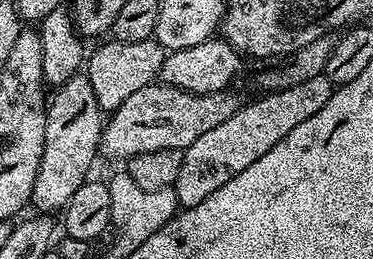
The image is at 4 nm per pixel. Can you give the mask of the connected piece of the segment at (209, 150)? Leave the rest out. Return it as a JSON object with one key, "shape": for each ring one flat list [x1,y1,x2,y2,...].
{"shape":[[327,76,314,77,305,83,297,83,297,87,282,89,276,93,256,96,256,101,240,104,238,111,229,115,225,123,217,123,213,131,205,131,183,150,181,172,177,175,173,186,180,206,183,209,192,209,201,203,201,199,209,199,217,187,229,183,233,175,241,175,249,163,257,163,265,151,270,151,293,131,293,127,305,123,325,103,329,103,333,92,333,82]]}

